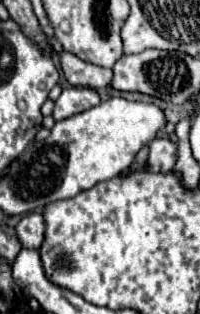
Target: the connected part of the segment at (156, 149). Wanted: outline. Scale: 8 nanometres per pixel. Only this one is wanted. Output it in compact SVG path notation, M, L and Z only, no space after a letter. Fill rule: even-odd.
M155 138L147 162L153 172L169 172L177 162L177 144L171 138Z

